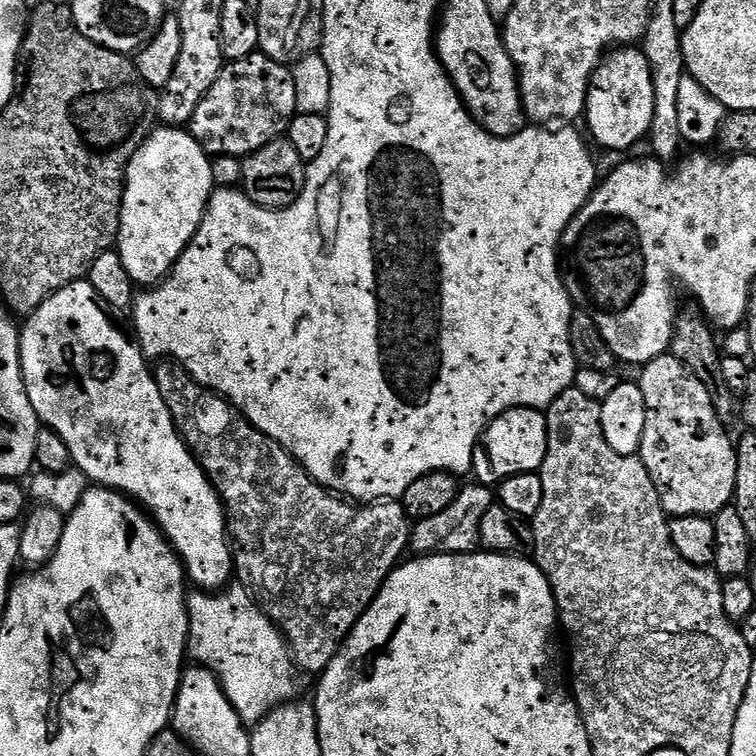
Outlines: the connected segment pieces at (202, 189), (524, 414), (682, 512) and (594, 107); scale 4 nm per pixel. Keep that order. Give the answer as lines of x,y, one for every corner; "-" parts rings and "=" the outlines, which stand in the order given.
160,126
148,135
124,174
124,201
120,207
118,251
133,284
155,286
172,271
194,238
213,191
212,160
191,131
180,126
=
512,408
488,422
482,437
482,450
472,459
474,476
481,484
499,485
508,476
539,472
546,458
548,417
539,408
=
665,354
654,358
639,369
638,383
646,402
646,430
642,430
642,442
638,453
658,490
658,498
665,513
673,516
707,516
714,518
723,508
729,507
734,494
734,470
736,469
736,445
728,437
729,429
721,422
710,394
698,378
678,358
=
620,46
601,59
588,87
586,121
592,136
612,152
624,152
647,137
654,118
654,82
646,54
636,46

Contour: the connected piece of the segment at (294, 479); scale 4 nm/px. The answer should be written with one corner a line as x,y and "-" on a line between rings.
165,358
155,365
154,375
158,394
162,394
166,406
174,418
176,429
180,432
180,436
184,439
188,449
191,450
192,455
195,456
196,461
202,466
204,473
208,475
212,489
220,496
220,502
224,506
224,521
228,524
228,538
232,549
235,579
248,589
252,599
260,605
260,609
272,619
276,629
282,633
285,642
288,643
288,651
296,662
297,669
301,673
319,674
325,672
332,659
338,654
340,647
343,646
344,639
352,633
354,626
362,618
362,614
380,593
380,587
386,582
388,575
401,563
402,557
405,555
403,552
409,551
410,521
404,512
403,503
400,500
389,500
387,502
372,502
367,506
357,506
355,503
329,492
317,480
312,479
303,464
298,463
278,442
274,442
269,436
259,432
237,408
233,408
228,403
225,397
217,396
215,392
204,389
188,373
183,364
171,358

